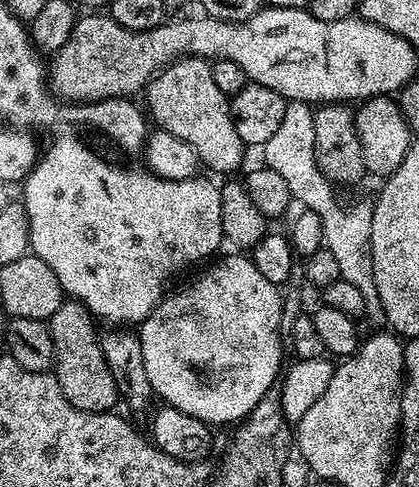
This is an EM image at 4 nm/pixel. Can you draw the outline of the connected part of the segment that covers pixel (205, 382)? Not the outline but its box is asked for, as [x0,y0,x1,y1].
[137,256,284,427]

